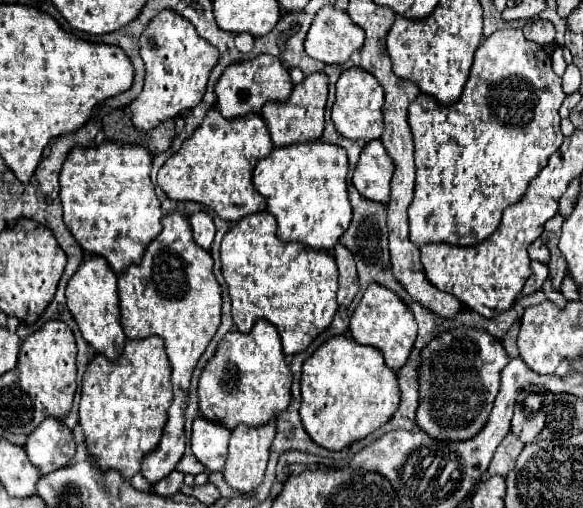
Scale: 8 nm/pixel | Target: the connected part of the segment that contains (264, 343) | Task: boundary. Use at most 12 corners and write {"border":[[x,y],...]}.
{"border":[[228,331],[198,379],[200,413],[258,427],[288,407],[280,335]]}

